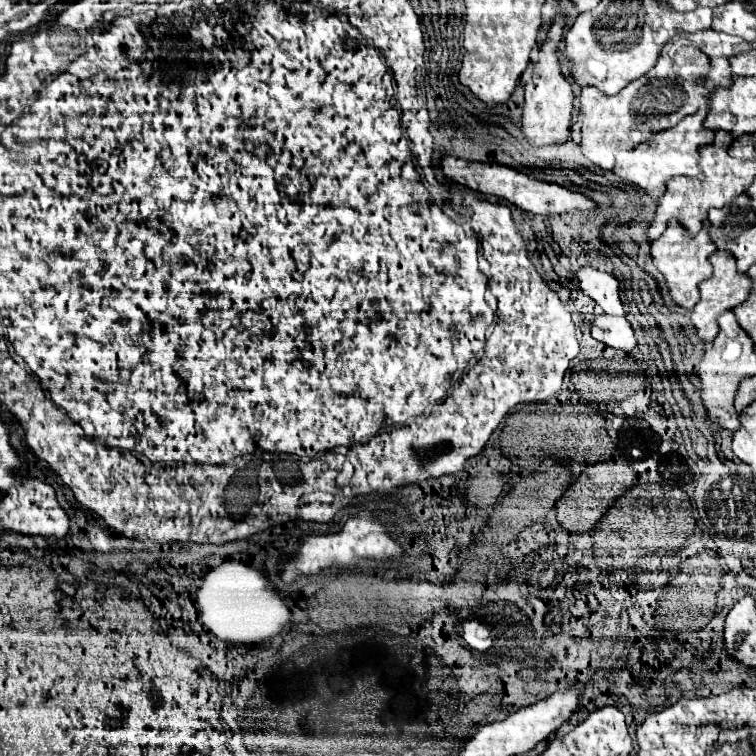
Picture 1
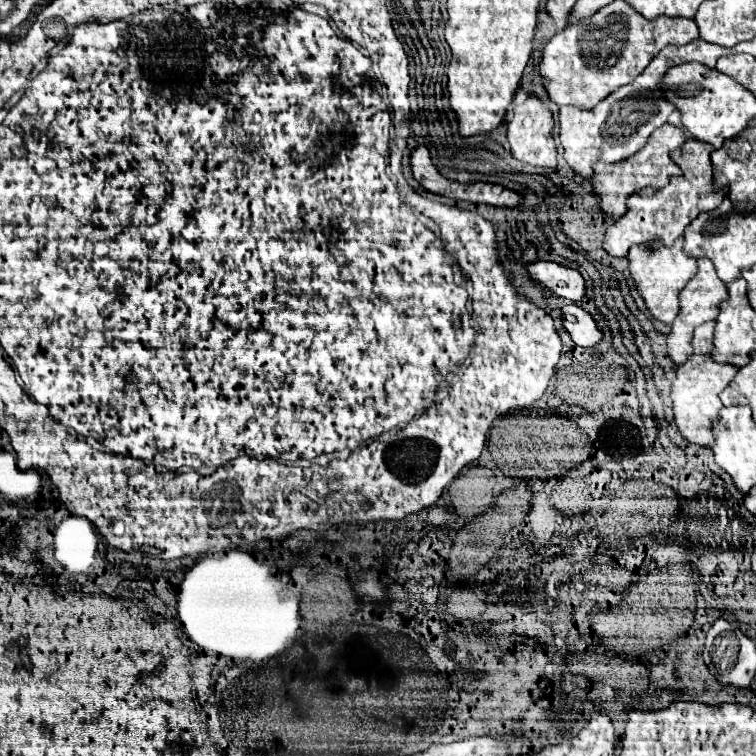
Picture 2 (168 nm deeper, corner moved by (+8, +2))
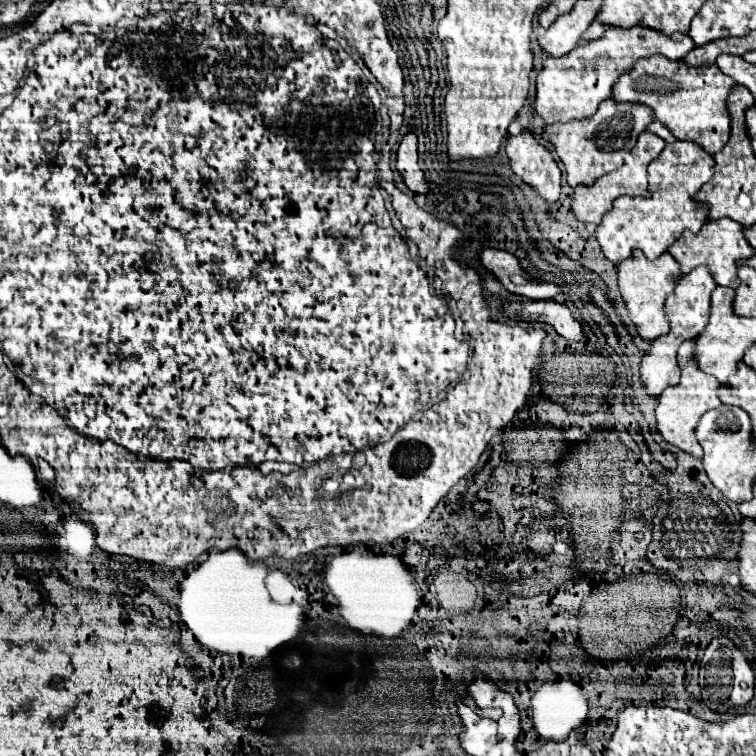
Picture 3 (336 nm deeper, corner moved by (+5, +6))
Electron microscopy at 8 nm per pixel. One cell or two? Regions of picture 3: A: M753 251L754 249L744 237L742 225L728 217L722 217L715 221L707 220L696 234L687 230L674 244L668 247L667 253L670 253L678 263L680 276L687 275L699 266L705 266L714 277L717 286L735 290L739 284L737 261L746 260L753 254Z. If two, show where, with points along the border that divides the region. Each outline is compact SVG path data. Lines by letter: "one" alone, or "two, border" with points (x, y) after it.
A: one

